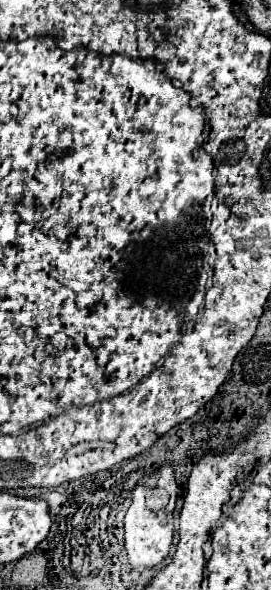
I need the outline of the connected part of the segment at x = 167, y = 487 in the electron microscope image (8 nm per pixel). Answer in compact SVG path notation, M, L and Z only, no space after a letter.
M164 465L156 473L146 475L132 491L132 505L124 519L124 531L126 531L124 545L132 567L154 567L168 557L172 545L172 531L174 531L172 511L176 499L178 499L178 487L170 465Z

